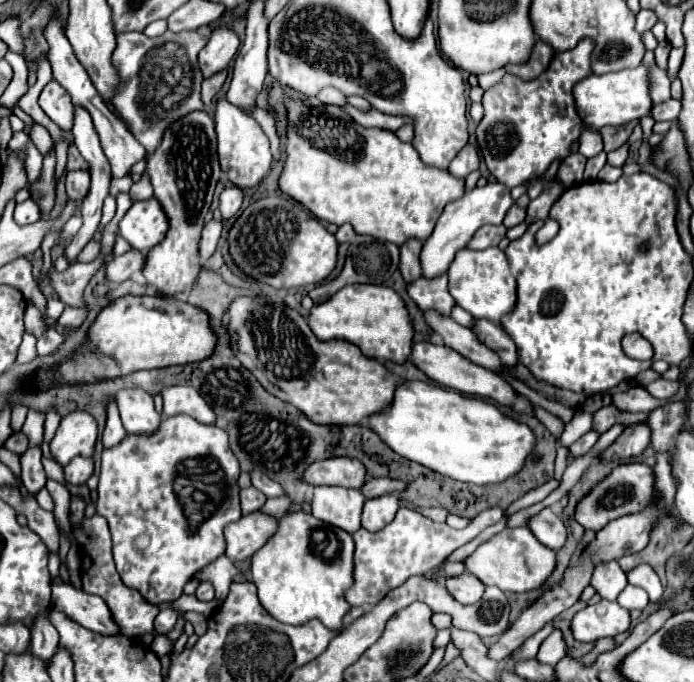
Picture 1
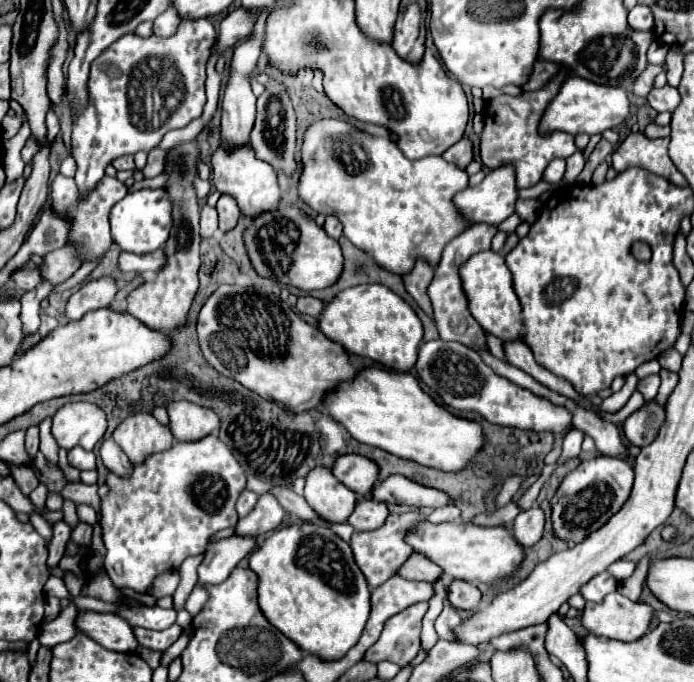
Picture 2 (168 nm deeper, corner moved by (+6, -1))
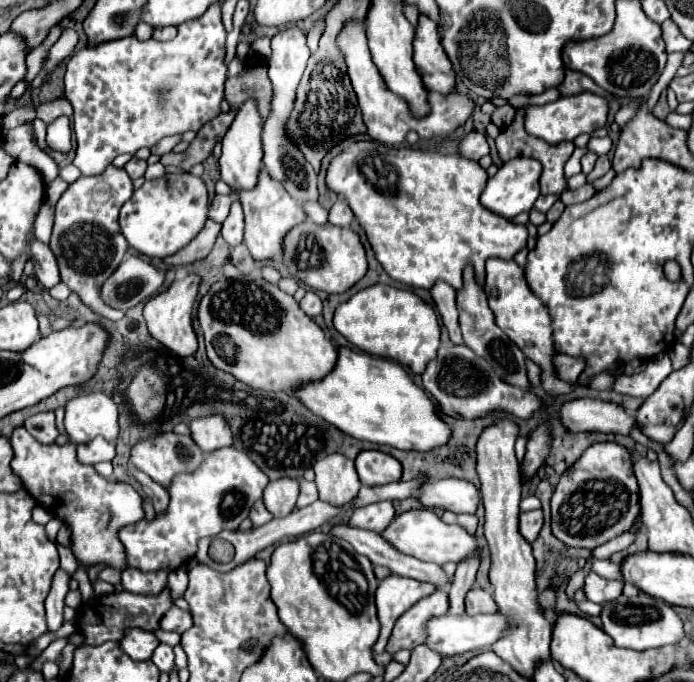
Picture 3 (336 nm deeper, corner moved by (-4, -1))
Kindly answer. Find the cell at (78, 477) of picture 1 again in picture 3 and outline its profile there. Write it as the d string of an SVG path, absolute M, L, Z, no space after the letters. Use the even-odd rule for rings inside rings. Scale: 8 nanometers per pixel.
M96 437L90 443L82 443L78 445L78 461L84 465L96 465L100 461L112 461L116 455L116 445Z

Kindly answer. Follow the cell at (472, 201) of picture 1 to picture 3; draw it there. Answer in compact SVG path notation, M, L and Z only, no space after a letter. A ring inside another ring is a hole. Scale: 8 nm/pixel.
M516 157L516 159L506 161L498 169L498 173L488 179L488 185L486 185L486 189L484 189L482 197L480 197L482 205L486 209L490 209L492 213L498 213L498 215L502 215L506 219L512 219L512 217L516 217L522 211L530 211L534 201L540 195L540 183L538 183L540 173L542 173L542 165L536 159Z

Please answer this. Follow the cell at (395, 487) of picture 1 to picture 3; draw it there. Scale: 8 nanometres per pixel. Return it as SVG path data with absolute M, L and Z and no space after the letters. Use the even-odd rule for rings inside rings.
M440 479L428 481L420 491L424 507L438 507L454 513L476 513L480 503L480 491L464 479Z

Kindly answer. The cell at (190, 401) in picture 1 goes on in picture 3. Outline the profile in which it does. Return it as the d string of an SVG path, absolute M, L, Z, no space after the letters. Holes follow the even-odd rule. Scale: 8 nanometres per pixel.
M222 415L194 419L190 421L190 429L192 429L192 439L206 453L232 445L232 431Z

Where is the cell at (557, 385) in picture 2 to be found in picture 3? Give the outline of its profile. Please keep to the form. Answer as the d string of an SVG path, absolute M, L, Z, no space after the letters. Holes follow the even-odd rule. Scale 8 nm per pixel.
M564 353L554 357L554 365L558 369L558 377L562 377L570 383L578 381L580 373L586 369L586 361L582 357L570 357L570 355L564 355Z

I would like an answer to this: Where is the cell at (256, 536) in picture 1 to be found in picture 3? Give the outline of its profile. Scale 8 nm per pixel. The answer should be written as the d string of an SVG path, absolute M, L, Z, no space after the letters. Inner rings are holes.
M282 477L276 481L270 481L264 489L264 505L274 517L286 517L294 507L298 499L298 479L296 477Z

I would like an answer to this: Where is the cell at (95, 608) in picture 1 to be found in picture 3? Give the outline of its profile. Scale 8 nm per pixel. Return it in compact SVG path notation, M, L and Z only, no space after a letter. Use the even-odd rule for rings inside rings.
M130 629L126 633L126 639L122 639L120 647L126 651L134 661L146 661L152 657L154 649L160 645L154 633L142 631L142 629Z

